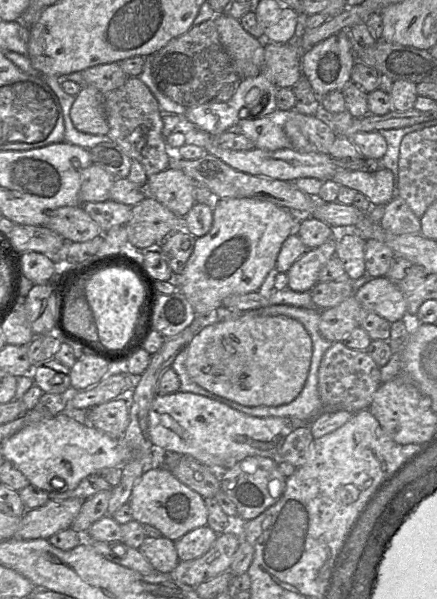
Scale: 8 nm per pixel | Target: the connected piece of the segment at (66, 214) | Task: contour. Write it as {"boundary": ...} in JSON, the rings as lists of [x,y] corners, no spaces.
{"boundary":[[[66,206],[53,210],[46,215],[46,227],[61,235],[66,242],[86,242],[103,233],[83,206]]]}

